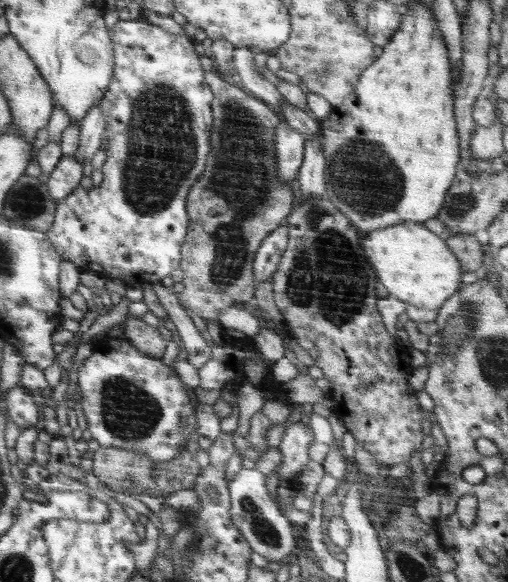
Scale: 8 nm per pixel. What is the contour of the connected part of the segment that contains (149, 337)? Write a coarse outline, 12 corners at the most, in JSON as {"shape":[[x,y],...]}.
{"shape":[[128,316],[125,337],[151,357],[162,358],[167,341],[140,317]]}

